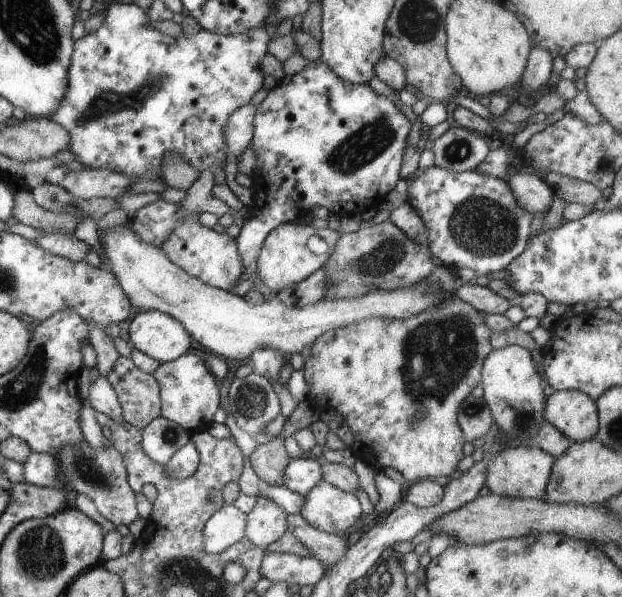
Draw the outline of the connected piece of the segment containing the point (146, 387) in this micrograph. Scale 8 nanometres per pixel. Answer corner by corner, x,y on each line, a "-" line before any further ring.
120,356
106,379
116,390
123,418
130,426
143,430
161,415
159,383
152,374
138,369
131,359

